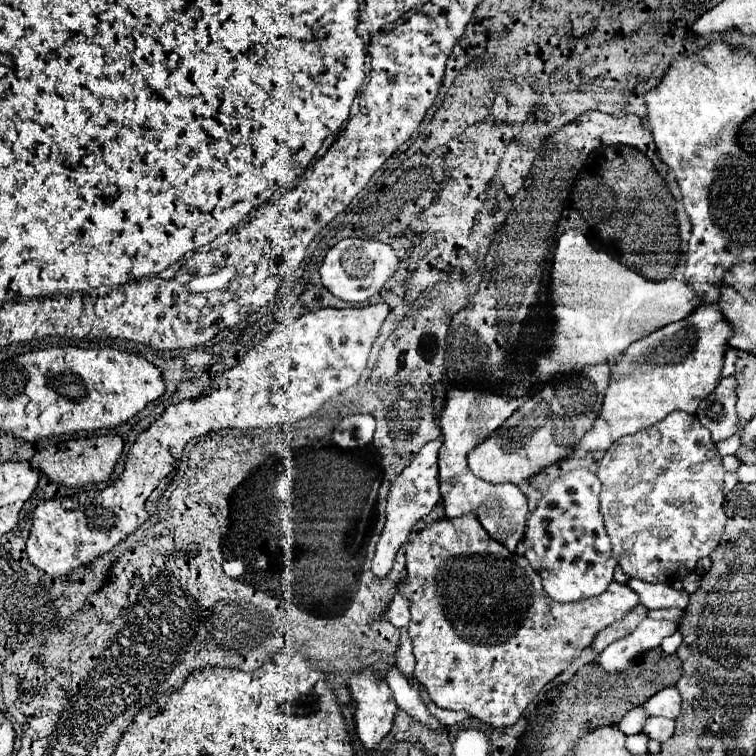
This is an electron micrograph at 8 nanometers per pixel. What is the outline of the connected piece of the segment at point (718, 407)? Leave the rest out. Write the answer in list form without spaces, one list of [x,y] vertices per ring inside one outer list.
[[[725,378],[717,384],[709,398],[705,398],[695,416],[711,432],[711,440],[719,442],[737,432],[737,410],[735,410],[735,378]]]

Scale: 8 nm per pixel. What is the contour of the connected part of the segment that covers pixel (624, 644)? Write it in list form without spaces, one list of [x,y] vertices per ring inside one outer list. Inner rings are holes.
[[[643,618],[635,632],[611,642],[599,654],[597,662],[605,672],[625,672],[637,654],[661,646],[661,640],[671,636],[673,632],[677,632],[675,622]]]

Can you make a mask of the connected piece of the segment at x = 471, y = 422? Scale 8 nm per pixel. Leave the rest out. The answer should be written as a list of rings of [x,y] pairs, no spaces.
[[[449,388],[445,408],[441,412],[441,432],[443,432],[443,446],[439,450],[439,474],[441,474],[441,494],[445,502],[445,514],[449,518],[463,516],[475,512],[483,528],[489,536],[501,544],[505,544],[511,552],[517,550],[525,534],[527,522],[527,496],[519,490],[519,486],[511,482],[491,484],[477,478],[467,466],[467,452],[489,438],[513,412],[519,408],[519,398],[509,394],[495,394],[485,390],[461,390]]]

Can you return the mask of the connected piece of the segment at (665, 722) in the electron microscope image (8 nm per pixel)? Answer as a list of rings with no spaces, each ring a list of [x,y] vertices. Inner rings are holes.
[[[649,718],[643,724],[643,730],[641,732],[647,734],[651,740],[665,742],[673,734],[673,726],[675,726],[675,722],[669,720],[669,718]]]

